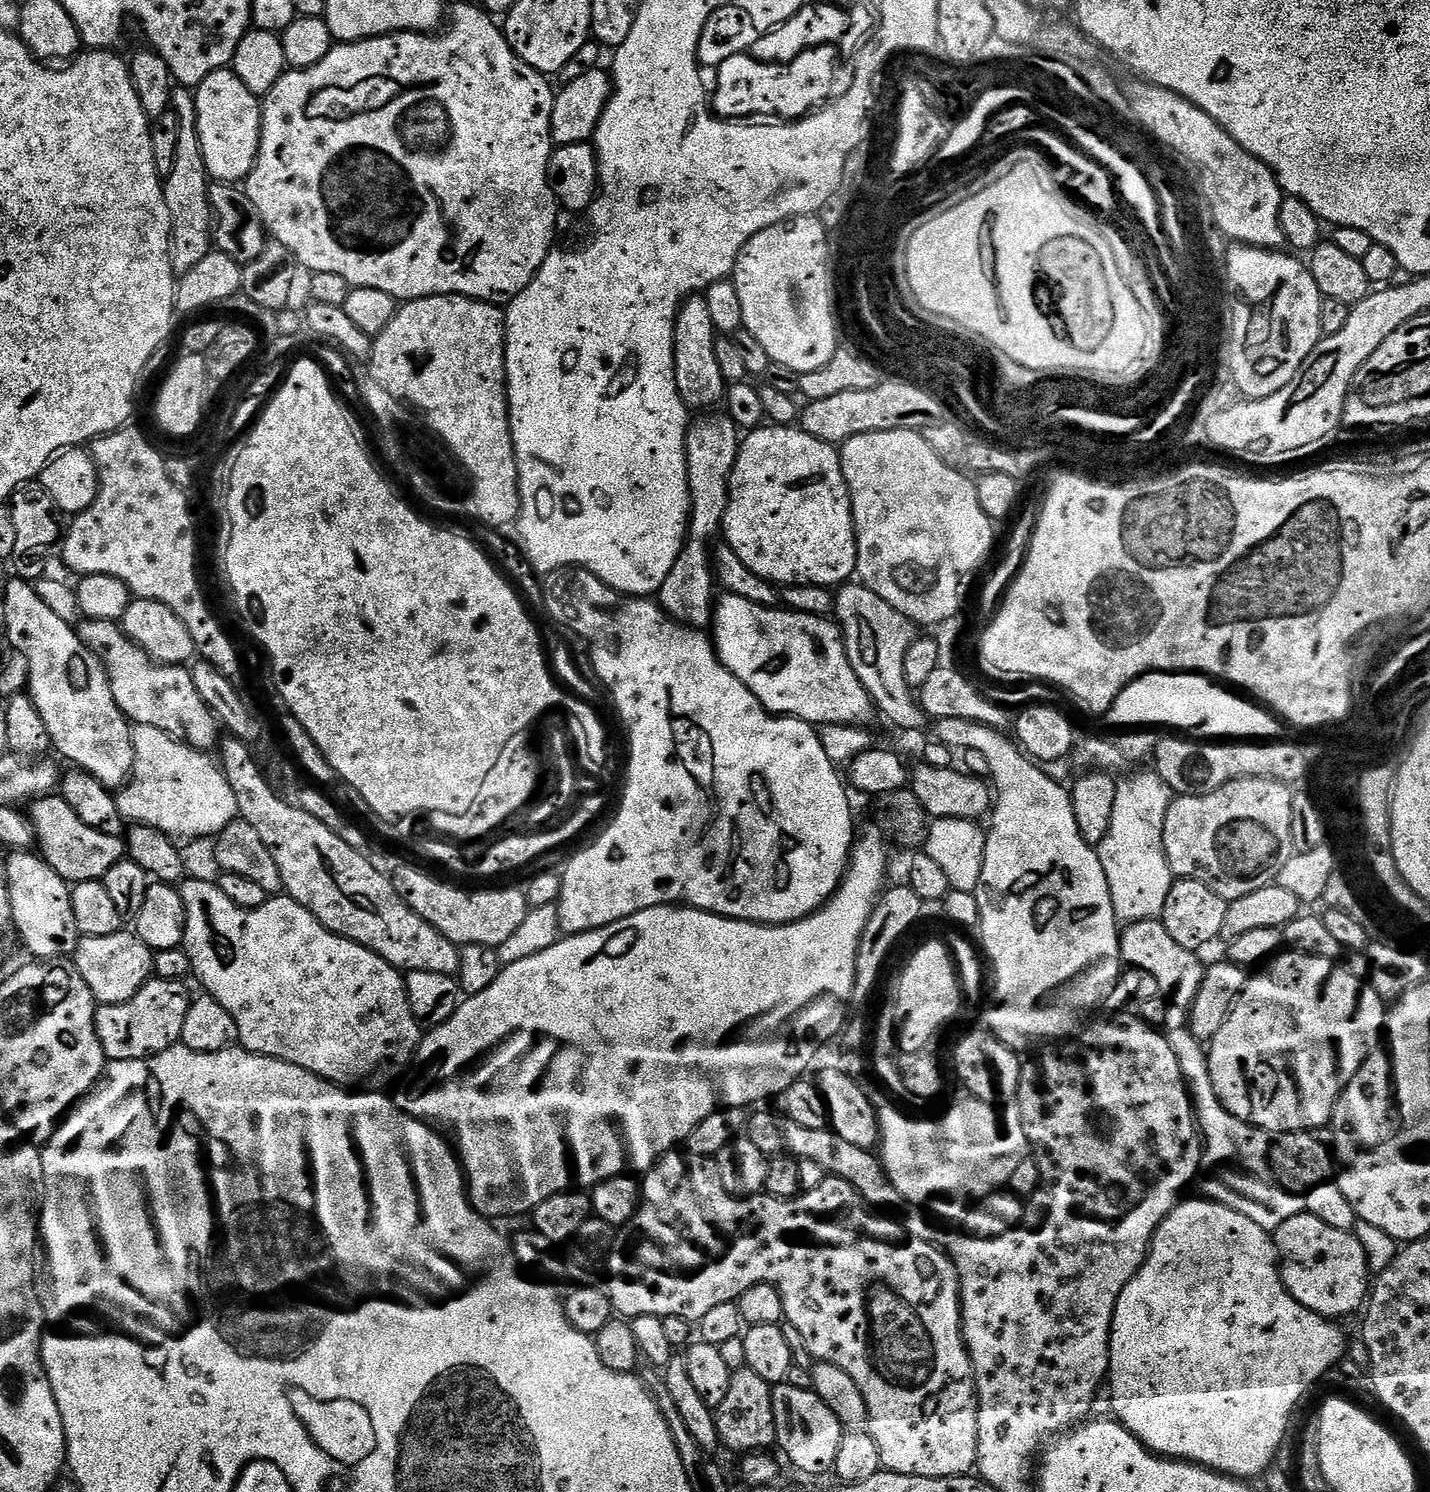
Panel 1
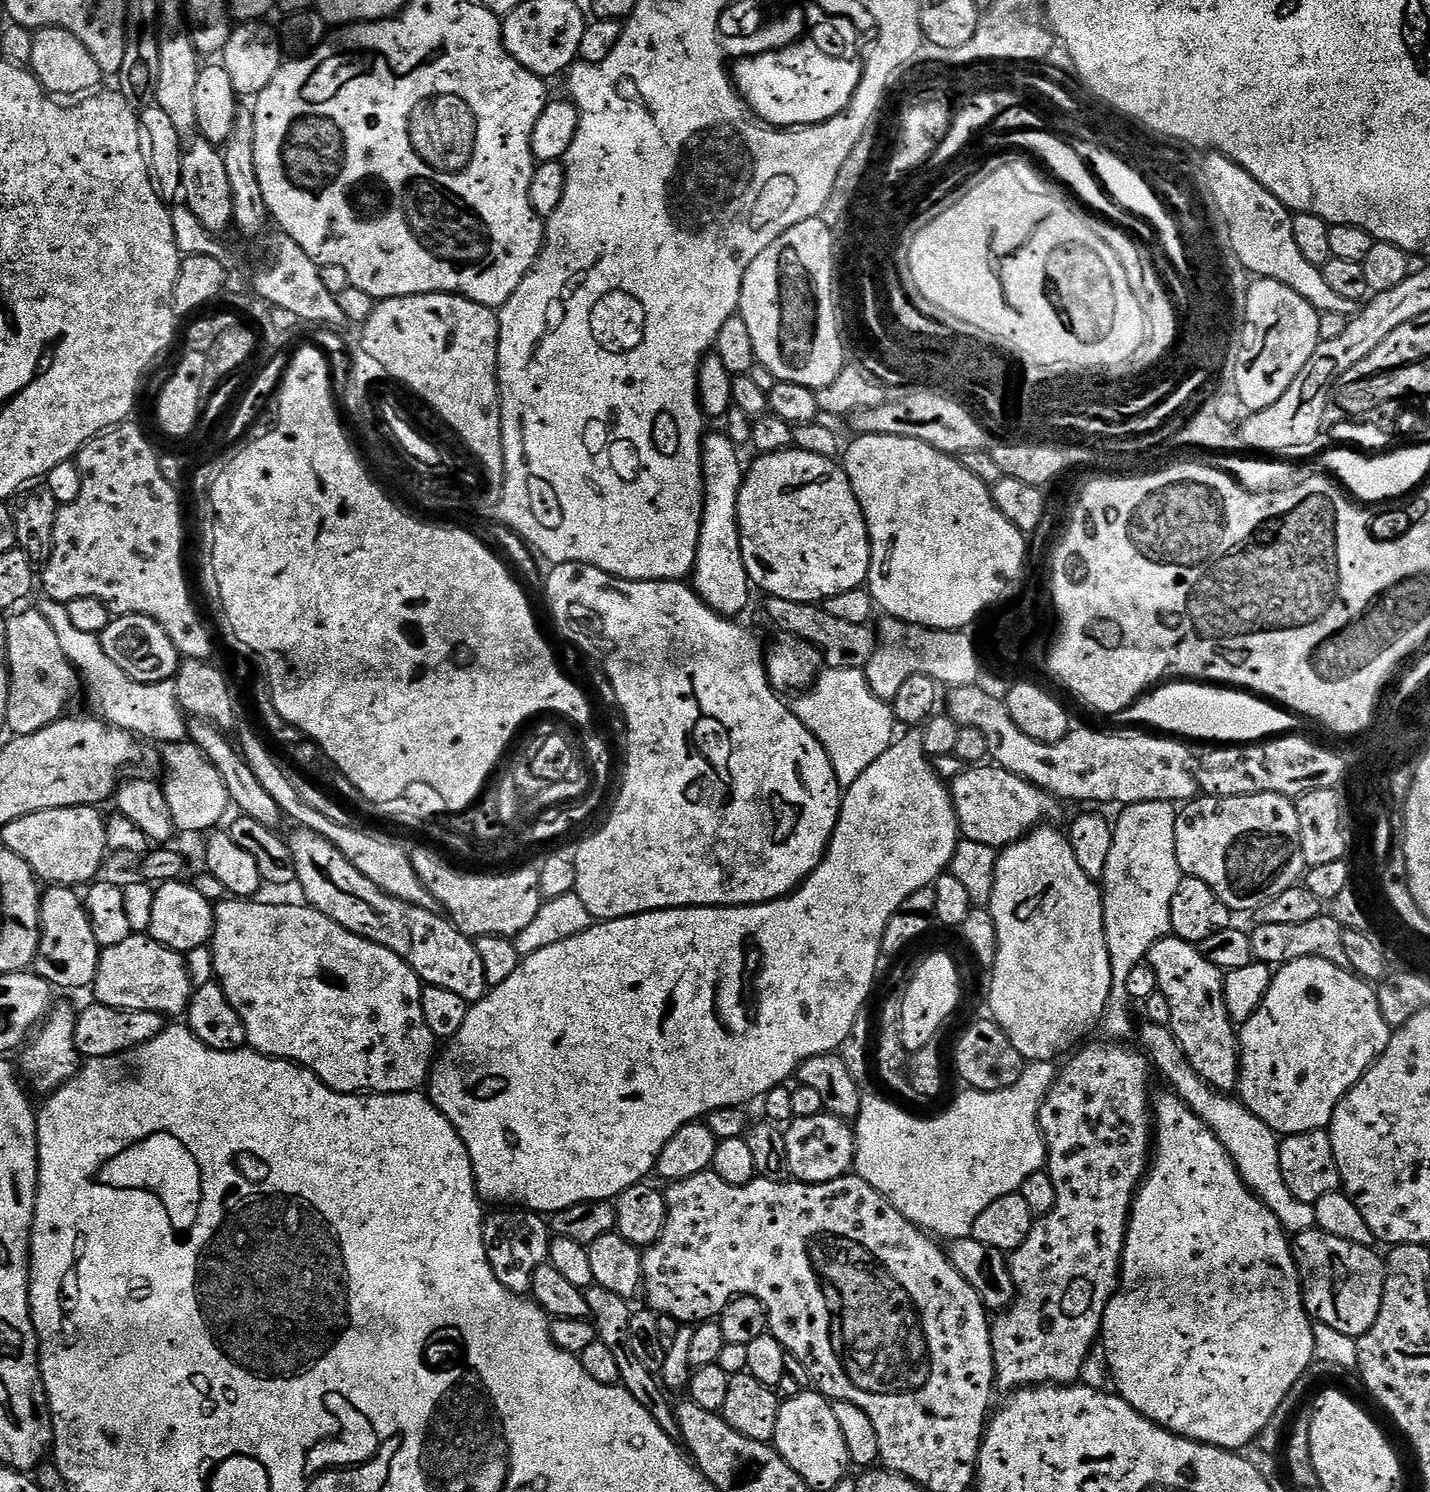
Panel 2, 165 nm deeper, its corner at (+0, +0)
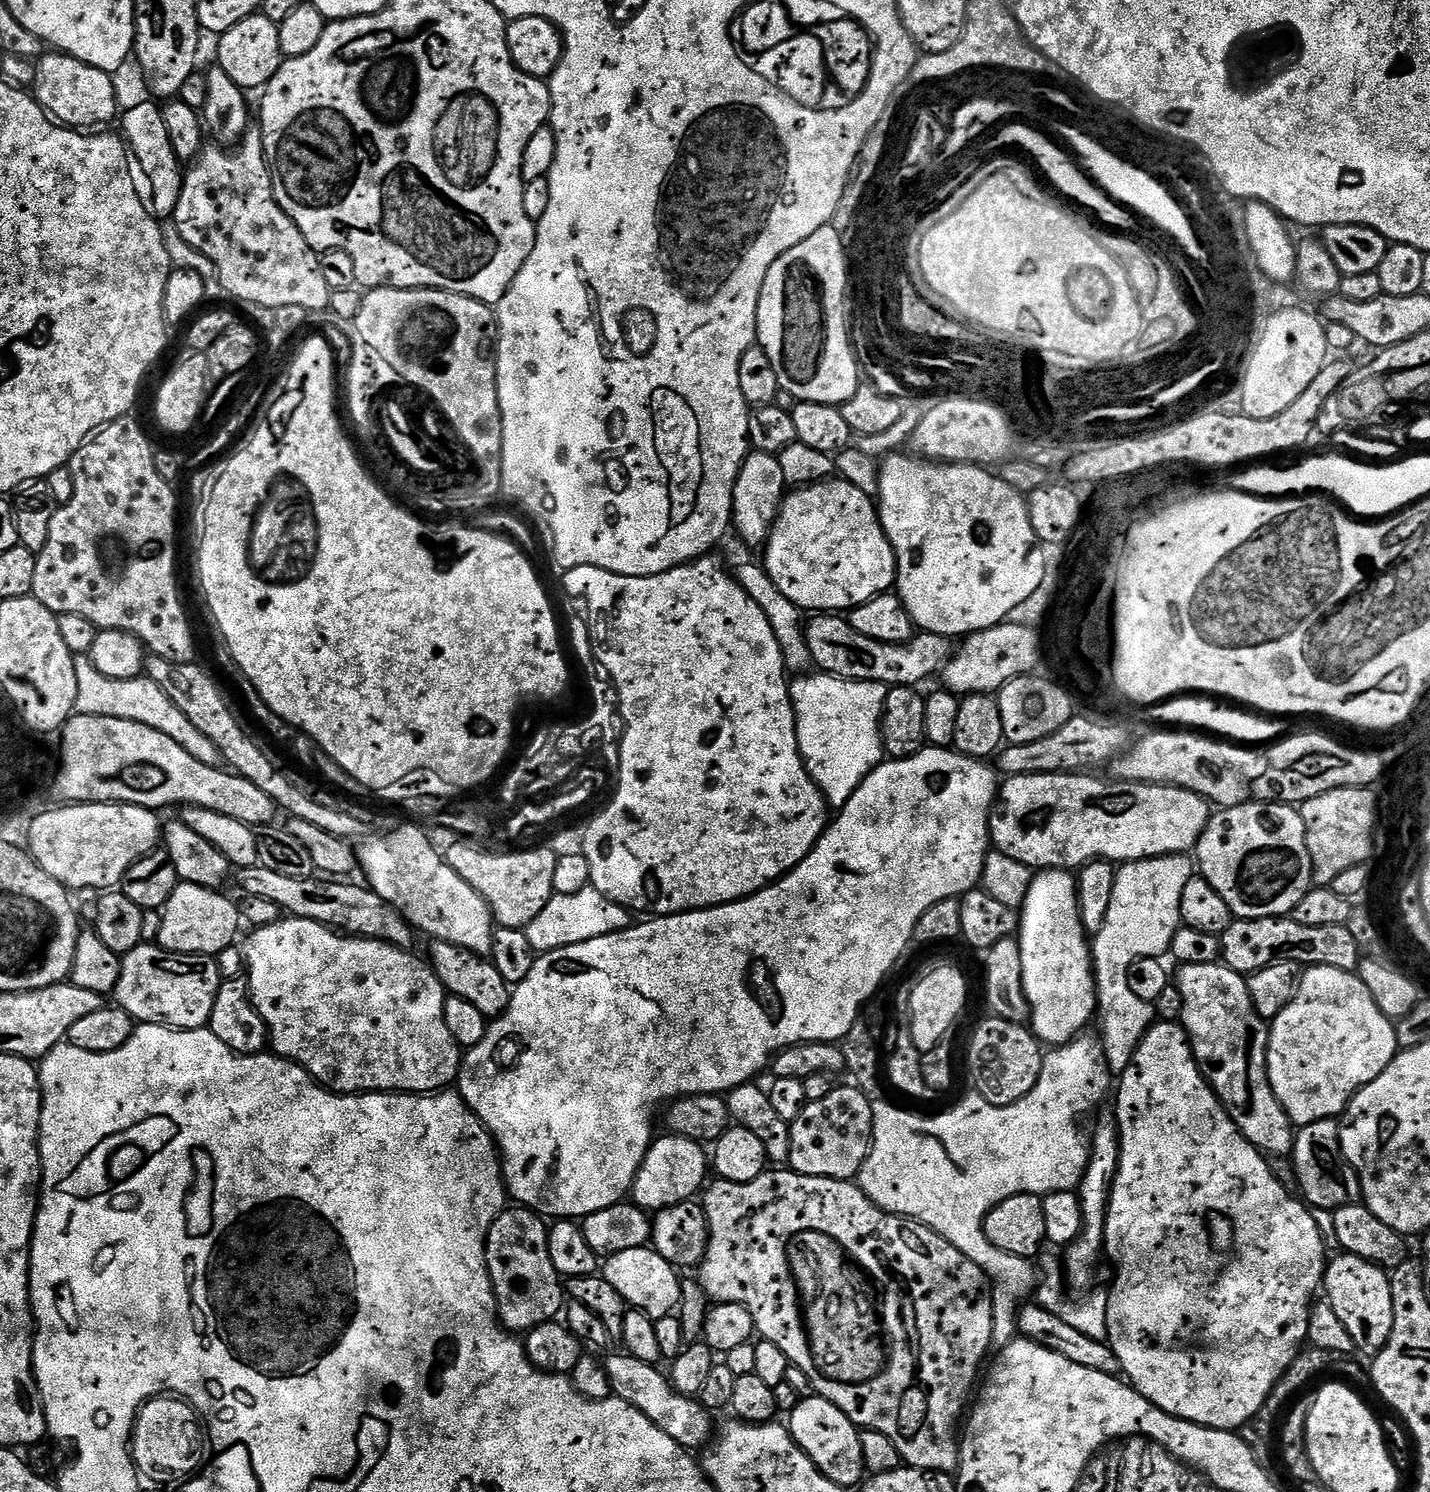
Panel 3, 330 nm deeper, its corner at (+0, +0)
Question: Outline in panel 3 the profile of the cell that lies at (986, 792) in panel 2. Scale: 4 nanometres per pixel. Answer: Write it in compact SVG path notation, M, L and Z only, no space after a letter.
M1067 771L1026 773L1024 775L1011 776L1003 781L998 792L999 803L991 809L988 817L988 835L993 849L1006 858L1014 858L1014 862L1022 862L1033 870L1079 870L1090 860L1106 860L1109 862L1127 862L1129 860L1147 860L1150 856L1179 856L1188 854L1200 841L1200 835L1204 833L1208 825L1210 805L1207 800L1194 794L1190 790L1181 788L1169 788L1166 784L1126 784L1115 779L1099 780L1090 774L1069 774Z

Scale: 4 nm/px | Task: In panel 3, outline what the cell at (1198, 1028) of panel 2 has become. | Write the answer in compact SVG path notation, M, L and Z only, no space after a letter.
M1223 962L1214 964L1182 964L1175 969L1174 985L1181 994L1182 1008L1179 1023L1188 1041L1192 1043L1192 1053L1207 1078L1214 1094L1222 1102L1226 1114L1238 1126L1247 1140L1272 1158L1284 1158L1292 1151L1294 1125L1286 1114L1282 1102L1274 1094L1268 1077L1268 1029L1269 1025L1254 1010L1250 1002L1248 981L1241 973L1230 970Z

